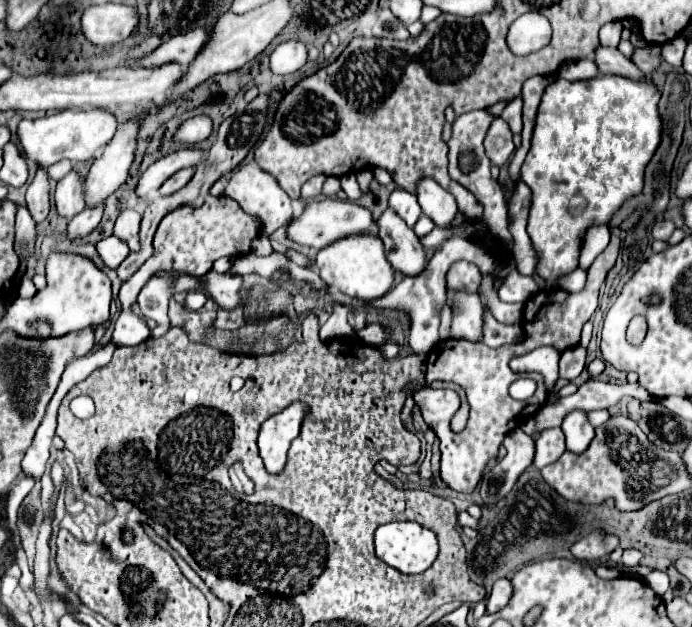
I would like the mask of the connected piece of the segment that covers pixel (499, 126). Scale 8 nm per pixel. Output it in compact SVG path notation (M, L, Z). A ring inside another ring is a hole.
M494 120L490 124L484 138L484 148L490 162L498 168L510 160L510 156L514 154L514 142L512 130L508 128L508 124L504 124L504 120Z

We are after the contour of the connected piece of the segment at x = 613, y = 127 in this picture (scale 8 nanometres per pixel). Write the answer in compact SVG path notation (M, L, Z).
M604 74L580 82L554 80L546 88L542 106L536 114L532 146L520 170L520 178L532 190L532 206L526 230L532 240L532 248L538 254L534 274L546 282L544 290L556 290L560 276L566 276L578 268L586 230L592 226L610 224L618 208L628 198L642 192L644 168L660 142L658 100L660 92L650 80L634 82L622 76Z

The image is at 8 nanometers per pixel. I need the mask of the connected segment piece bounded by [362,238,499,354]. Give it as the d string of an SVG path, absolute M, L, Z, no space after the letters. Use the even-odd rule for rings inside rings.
M452 238L448 242L444 242L434 256L428 262L428 268L418 276L418 278L404 278L390 294L386 294L384 298L378 298L376 302L366 302L362 306L366 308L380 308L380 310L396 310L396 312L404 312L410 320L410 346L416 354L426 354L436 342L438 342L438 326L440 326L440 314L444 310L444 306L450 306L448 296L446 296L446 284L444 284L444 276L448 274L448 268L452 264L456 264L456 260L468 260L476 264L482 273L494 272L499 265L499 258L491 254L481 246L472 246L472 242L464 240L464 238Z

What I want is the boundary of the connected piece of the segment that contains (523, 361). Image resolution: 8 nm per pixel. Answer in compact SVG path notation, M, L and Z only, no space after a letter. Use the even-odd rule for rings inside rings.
M540 346L536 350L532 350L530 354L518 356L516 360L512 360L512 370L518 374L528 374L528 372L540 372L546 380L548 390L552 390L556 378L558 378L558 358L560 352L552 346Z

